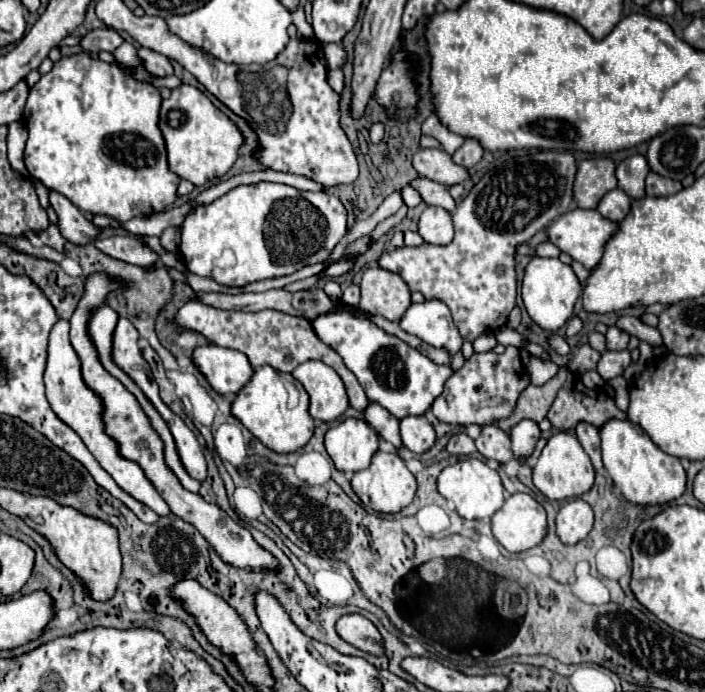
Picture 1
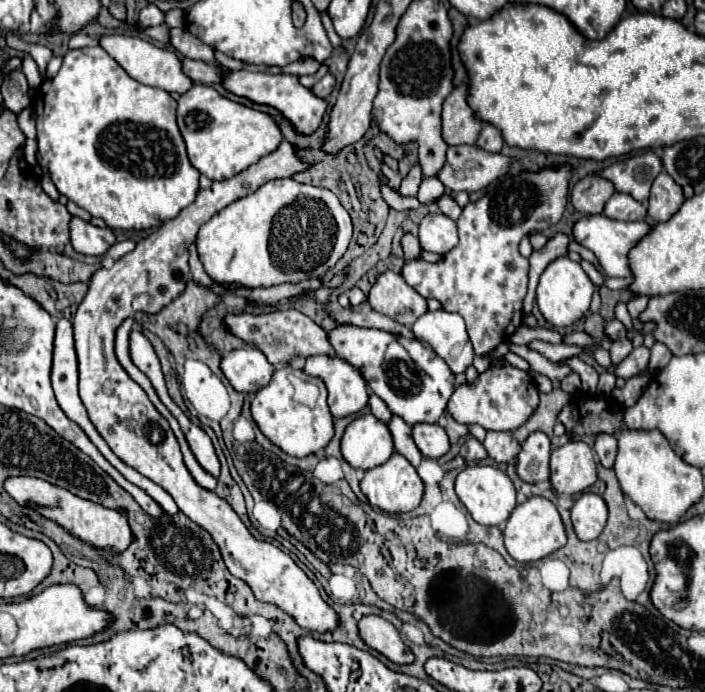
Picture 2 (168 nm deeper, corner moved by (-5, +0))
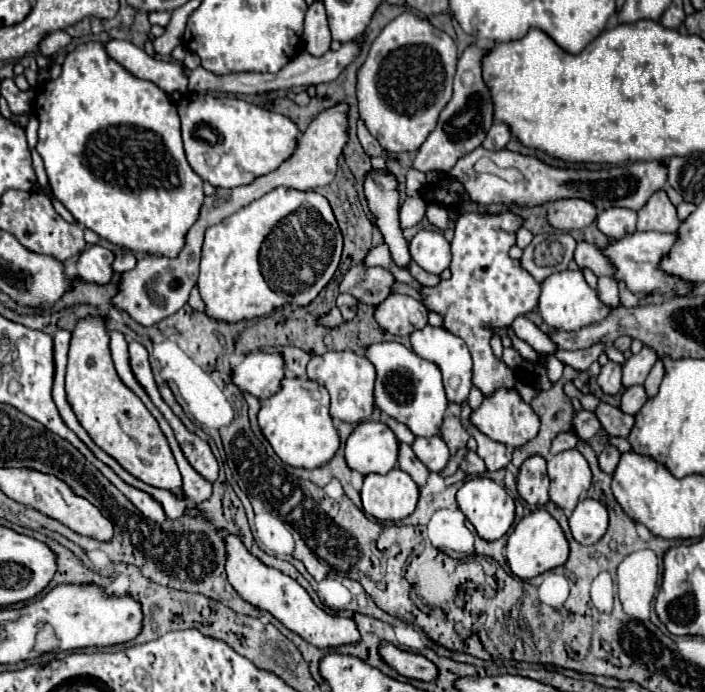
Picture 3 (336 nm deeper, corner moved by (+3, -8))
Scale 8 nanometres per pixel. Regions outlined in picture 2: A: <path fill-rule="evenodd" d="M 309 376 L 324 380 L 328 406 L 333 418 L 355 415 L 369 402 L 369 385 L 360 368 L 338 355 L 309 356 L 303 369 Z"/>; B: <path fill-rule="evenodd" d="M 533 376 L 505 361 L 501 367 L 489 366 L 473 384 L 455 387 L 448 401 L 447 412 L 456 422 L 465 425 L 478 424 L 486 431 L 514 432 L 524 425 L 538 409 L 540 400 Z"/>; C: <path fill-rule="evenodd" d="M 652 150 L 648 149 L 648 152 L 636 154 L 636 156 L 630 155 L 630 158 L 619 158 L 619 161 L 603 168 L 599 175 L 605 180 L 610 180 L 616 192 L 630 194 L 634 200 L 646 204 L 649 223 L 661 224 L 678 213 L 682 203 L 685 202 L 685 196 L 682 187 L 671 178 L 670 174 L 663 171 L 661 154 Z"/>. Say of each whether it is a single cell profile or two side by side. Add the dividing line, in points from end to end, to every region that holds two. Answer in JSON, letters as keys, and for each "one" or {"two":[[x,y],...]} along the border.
{"A":"one","B":"one","C":{"two":[[662,170],[651,183],[646,203]]}}

